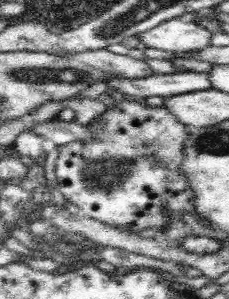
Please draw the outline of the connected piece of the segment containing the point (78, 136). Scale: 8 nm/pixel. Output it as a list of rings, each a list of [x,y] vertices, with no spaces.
[[[59,118],[50,119],[41,126],[35,127],[32,132],[37,133],[43,139],[49,139],[59,147],[77,140],[89,139],[87,125],[79,124],[77,121],[63,122]]]

